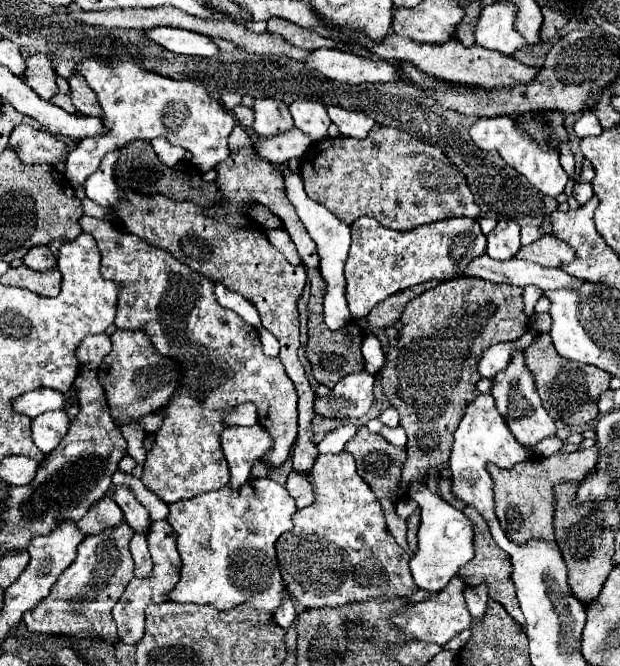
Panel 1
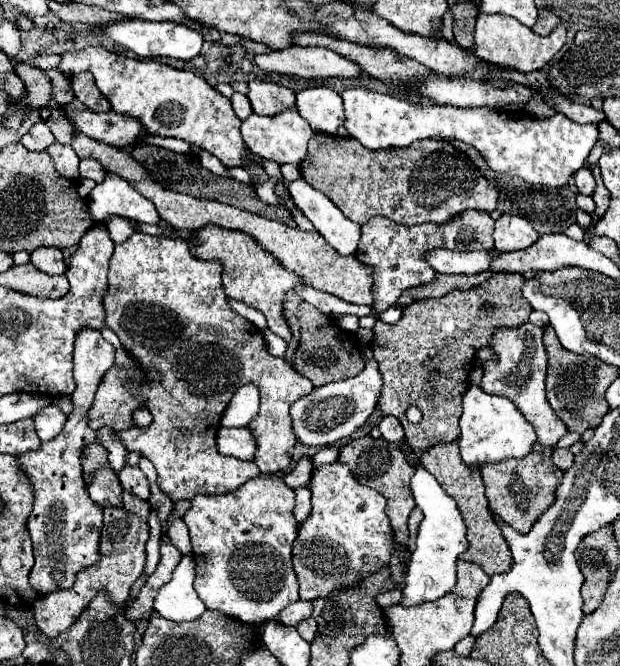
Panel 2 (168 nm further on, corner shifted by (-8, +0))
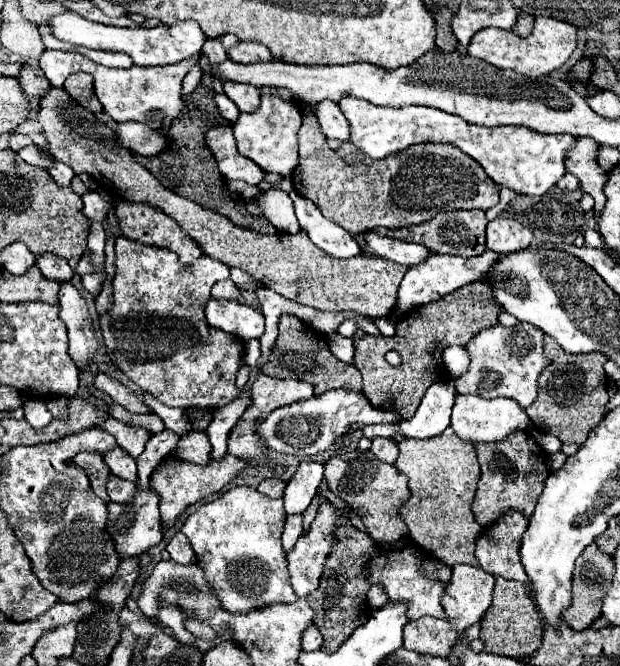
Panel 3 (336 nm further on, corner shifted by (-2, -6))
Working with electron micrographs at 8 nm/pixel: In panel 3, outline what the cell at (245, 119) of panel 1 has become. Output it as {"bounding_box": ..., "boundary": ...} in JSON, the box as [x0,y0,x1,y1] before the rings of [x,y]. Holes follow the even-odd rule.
{"bounding_box":[214,94,240,124],"boundary":[[[214,94],[214,102],[216,102],[216,108],[218,108],[222,118],[226,118],[232,124],[238,120],[240,110],[234,106],[234,102],[226,94]]]}

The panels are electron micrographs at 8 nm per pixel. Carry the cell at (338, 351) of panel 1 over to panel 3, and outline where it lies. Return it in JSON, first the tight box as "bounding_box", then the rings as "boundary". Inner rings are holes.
{"bounding_box":[260,314,362,396],"boundary":[[[282,314],[278,322],[278,338],[276,338],[276,354],[270,354],[268,362],[260,368],[266,376],[276,378],[294,378],[302,382],[310,382],[314,386],[314,394],[320,396],[334,388],[348,388],[354,392],[362,392],[362,376],[356,366],[340,362],[328,348],[328,342],[320,332],[298,320],[296,316]]]}

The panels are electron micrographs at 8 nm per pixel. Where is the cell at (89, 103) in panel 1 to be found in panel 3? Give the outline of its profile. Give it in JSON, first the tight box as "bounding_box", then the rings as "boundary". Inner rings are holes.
{"bounding_box":[64,72,102,114],"boundary":[[[76,72],[72,76],[68,76],[68,80],[64,82],[66,92],[70,92],[70,96],[74,96],[74,100],[78,100],[84,108],[88,108],[94,114],[102,112],[102,104],[98,102],[96,94],[94,94],[94,84],[92,84],[92,76],[86,72]]]}

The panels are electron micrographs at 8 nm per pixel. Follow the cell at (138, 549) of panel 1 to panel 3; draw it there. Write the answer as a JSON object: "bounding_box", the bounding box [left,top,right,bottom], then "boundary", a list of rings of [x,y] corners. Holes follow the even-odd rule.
{"bounding_box":[106,474,136,502],"boundary":[[[110,474],[106,488],[108,488],[110,500],[114,500],[114,502],[130,502],[132,496],[134,496],[136,484],[132,484],[132,482],[128,482],[128,480],[122,480],[122,478]]]}

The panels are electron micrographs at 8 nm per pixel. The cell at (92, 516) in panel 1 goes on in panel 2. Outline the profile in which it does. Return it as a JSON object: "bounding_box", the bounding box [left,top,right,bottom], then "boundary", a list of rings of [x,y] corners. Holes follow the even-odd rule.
{"bounding_box":[88,466,122,508],"boundary":[[[110,466],[96,470],[94,480],[88,486],[88,494],[100,508],[122,508],[122,486],[118,482],[118,474]]]}

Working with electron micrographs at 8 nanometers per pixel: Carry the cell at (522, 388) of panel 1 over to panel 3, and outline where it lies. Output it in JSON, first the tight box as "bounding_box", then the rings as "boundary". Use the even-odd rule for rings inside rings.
{"bounding_box":[456,324,548,410],"boundary":[[[530,324],[516,326],[488,326],[480,330],[464,348],[470,354],[468,372],[456,378],[456,394],[474,394],[480,398],[514,398],[526,410],[538,394],[538,376],[546,368],[548,360],[542,352],[544,332]]]}

